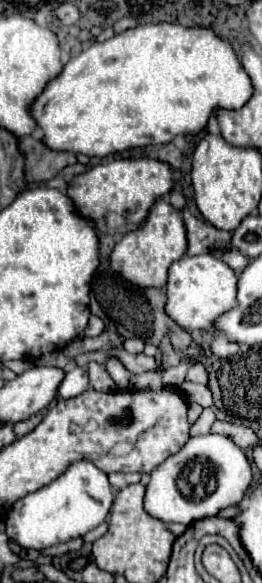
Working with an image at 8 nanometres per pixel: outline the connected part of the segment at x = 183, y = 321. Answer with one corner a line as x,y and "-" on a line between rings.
185,255
169,267
165,291
165,313
183,329
205,331
205,327
209,327
217,315
223,315
229,311
229,307
233,307
233,303
237,303
237,275
225,261
213,255

